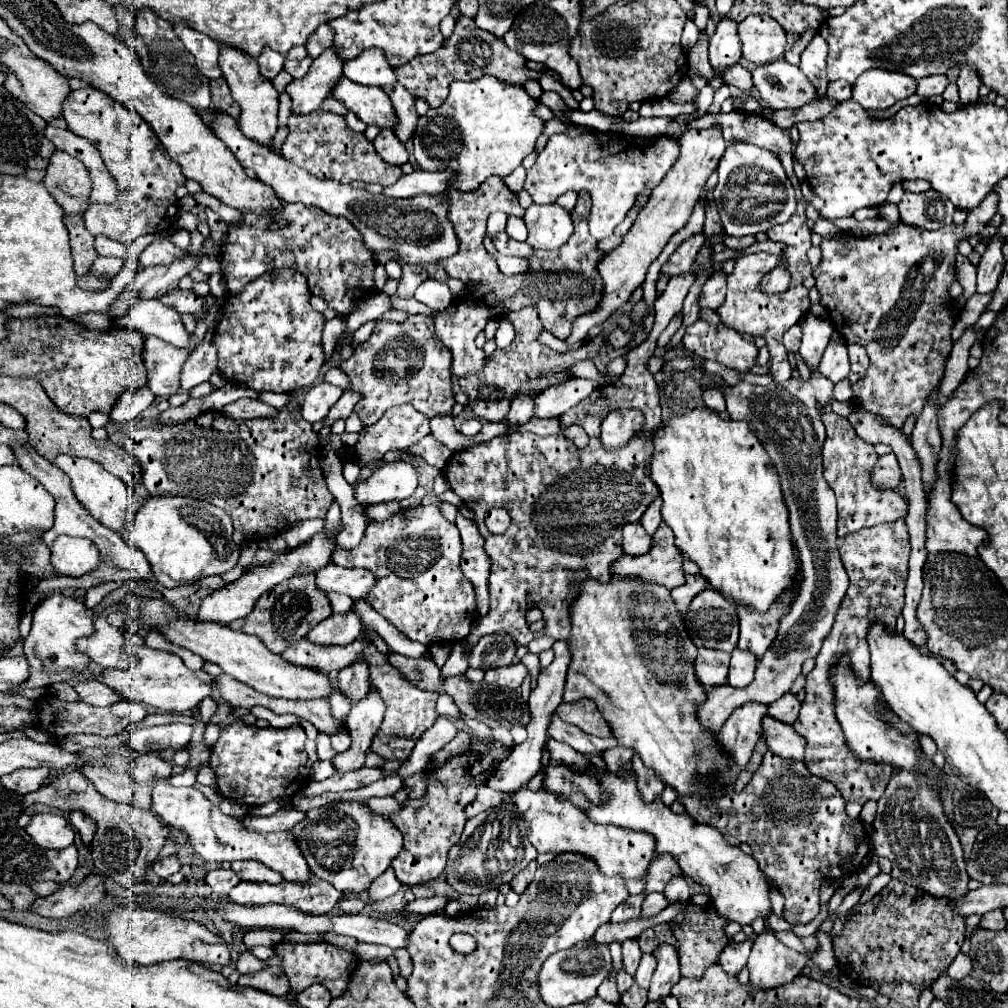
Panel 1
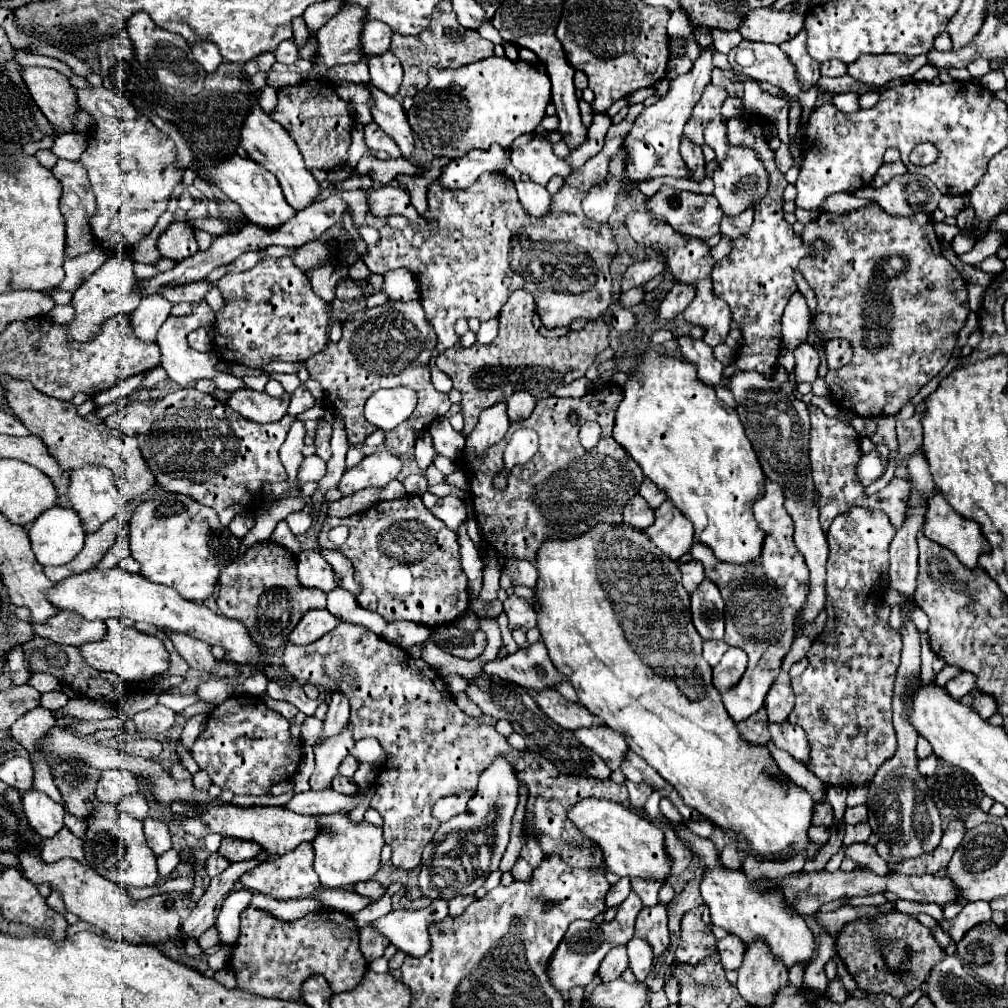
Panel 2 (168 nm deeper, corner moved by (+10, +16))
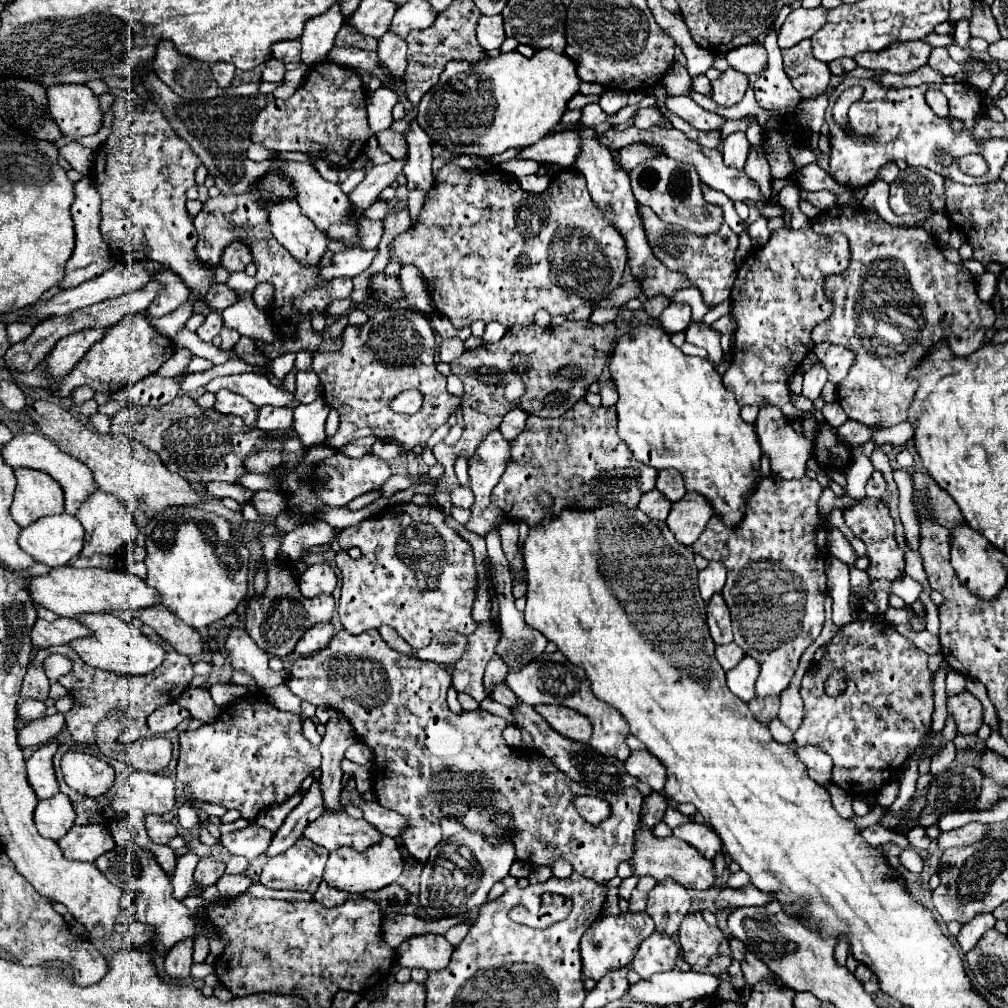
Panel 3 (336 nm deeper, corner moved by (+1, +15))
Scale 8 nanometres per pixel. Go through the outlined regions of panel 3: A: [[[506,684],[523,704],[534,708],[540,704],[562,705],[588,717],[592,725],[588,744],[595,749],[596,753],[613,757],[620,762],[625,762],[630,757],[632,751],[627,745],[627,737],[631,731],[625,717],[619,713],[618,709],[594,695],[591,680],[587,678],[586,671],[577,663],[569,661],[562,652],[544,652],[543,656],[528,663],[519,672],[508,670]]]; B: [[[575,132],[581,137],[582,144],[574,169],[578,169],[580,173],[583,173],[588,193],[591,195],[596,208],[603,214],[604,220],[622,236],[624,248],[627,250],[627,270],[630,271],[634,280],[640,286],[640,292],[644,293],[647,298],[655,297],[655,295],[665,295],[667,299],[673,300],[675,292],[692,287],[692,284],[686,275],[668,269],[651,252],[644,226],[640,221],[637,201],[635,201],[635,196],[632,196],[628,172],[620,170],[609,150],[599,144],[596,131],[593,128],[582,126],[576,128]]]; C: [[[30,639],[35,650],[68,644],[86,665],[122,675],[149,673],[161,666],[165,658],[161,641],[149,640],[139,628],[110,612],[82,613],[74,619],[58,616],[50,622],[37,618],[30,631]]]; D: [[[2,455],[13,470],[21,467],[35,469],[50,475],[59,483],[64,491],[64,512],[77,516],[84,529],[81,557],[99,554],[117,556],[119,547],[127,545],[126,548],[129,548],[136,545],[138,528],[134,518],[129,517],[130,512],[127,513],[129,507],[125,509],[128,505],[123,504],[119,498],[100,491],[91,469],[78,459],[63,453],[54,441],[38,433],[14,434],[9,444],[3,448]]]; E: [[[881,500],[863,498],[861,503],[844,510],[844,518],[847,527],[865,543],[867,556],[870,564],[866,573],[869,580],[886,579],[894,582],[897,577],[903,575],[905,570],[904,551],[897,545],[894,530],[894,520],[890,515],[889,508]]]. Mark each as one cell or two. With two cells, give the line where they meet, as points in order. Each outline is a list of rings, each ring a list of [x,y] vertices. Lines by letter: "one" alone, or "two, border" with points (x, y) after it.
A: one
B: one
C: two, border (75, 620), (81, 622), (90, 631), (90, 634), (80, 636), (67, 643)
D: two, border (98, 489), (77, 510), (76, 515)
E: one

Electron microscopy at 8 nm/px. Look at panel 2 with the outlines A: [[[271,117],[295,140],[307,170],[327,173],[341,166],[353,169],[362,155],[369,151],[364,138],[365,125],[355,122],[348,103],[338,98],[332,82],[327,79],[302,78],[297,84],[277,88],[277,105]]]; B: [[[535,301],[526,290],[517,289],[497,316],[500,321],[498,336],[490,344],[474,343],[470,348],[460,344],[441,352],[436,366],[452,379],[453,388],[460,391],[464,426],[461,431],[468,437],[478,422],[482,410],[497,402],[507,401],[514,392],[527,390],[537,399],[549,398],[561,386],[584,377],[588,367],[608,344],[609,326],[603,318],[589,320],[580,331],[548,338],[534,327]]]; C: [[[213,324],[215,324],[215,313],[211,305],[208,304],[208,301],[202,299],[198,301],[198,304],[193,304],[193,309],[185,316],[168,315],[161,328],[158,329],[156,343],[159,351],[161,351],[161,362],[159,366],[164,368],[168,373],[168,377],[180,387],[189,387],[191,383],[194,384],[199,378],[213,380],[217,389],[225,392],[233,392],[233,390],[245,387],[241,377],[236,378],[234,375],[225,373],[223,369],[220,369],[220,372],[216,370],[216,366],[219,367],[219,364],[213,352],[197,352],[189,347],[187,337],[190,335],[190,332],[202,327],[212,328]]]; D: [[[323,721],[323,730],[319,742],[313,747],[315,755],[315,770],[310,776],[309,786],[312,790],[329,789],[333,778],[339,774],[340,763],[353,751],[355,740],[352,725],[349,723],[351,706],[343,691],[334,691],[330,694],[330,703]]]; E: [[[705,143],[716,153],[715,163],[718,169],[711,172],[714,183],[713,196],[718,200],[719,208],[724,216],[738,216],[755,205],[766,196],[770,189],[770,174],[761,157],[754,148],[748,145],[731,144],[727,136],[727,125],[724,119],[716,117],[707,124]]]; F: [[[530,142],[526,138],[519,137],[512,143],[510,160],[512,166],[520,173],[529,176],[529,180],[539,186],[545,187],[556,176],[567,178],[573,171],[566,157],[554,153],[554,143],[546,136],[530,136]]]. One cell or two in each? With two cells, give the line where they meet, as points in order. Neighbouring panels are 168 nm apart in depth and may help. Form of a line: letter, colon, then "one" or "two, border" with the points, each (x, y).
A: two, border (355, 122), (351, 126), (350, 131), (347, 165)
B: one
C: one
D: two, border (347, 721), (337, 732), (319, 742)
E: one
F: one

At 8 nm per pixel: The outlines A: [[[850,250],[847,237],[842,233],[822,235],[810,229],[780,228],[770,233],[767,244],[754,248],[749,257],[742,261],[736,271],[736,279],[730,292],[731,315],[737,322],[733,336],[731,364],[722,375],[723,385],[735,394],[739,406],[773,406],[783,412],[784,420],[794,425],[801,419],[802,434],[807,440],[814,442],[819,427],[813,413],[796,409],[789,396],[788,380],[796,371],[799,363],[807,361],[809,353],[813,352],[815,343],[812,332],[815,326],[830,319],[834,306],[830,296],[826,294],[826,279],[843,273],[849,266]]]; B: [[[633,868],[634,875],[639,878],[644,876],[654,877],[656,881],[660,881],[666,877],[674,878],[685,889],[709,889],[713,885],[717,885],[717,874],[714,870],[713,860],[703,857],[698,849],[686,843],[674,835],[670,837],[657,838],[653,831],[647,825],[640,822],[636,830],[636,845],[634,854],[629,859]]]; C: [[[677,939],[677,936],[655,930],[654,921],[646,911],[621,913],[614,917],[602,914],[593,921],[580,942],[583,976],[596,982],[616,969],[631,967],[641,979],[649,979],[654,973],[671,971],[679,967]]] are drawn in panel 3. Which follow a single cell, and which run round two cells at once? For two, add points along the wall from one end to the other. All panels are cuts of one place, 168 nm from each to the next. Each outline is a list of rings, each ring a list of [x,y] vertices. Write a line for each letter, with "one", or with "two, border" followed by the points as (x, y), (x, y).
A: one
B: one
C: two, border (655, 930), (640, 943), (630, 966)

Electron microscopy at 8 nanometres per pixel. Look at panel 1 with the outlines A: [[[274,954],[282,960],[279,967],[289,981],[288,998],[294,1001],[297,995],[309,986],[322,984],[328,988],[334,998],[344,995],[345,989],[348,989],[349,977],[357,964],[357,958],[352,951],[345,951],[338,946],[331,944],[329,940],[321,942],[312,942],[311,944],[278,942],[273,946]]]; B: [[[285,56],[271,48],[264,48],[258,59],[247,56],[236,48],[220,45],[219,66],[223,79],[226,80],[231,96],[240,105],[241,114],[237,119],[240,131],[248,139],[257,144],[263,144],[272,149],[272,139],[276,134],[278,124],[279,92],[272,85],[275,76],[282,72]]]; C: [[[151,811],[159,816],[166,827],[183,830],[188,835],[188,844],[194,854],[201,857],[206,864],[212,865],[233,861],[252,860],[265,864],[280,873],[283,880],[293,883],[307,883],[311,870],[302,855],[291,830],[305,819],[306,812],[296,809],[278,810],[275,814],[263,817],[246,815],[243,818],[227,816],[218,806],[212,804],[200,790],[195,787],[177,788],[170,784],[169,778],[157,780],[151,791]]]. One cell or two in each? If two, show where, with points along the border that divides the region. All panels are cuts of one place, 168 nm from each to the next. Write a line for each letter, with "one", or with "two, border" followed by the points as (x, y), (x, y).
A: one
B: two, border (257, 59), (259, 73), (265, 79), (270, 80)
C: two, border (243, 818), (242, 821), (249, 828), (258, 831), (290, 831)

